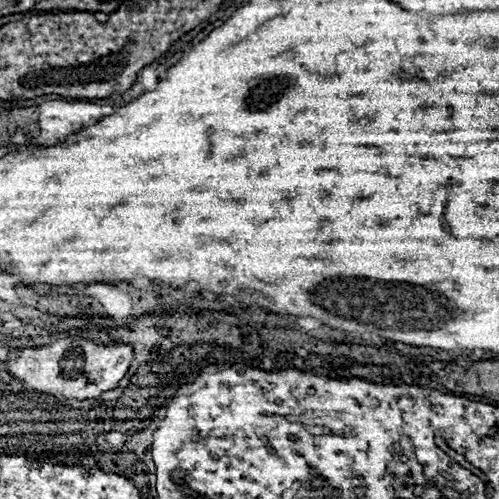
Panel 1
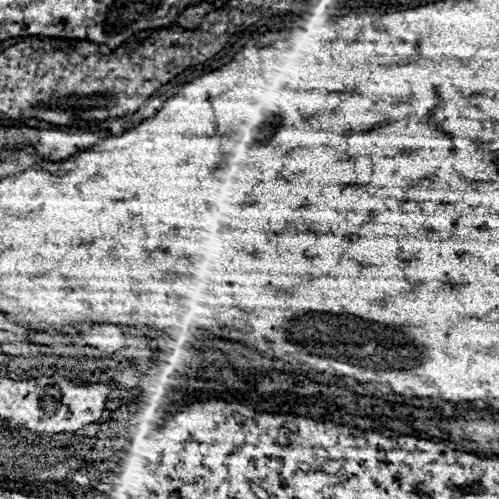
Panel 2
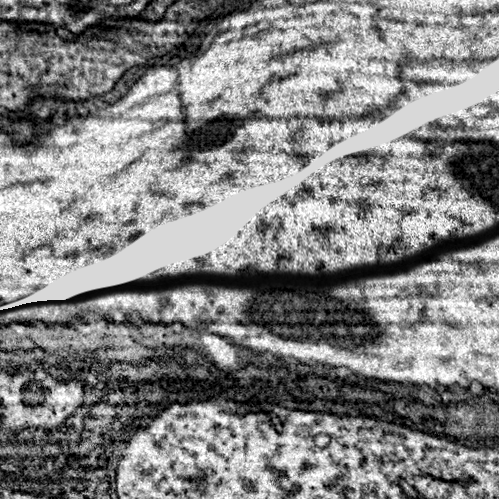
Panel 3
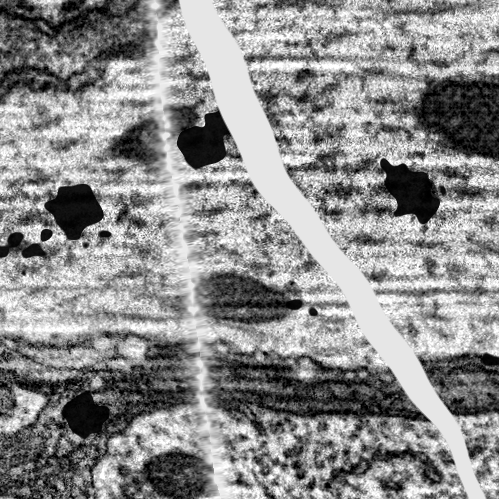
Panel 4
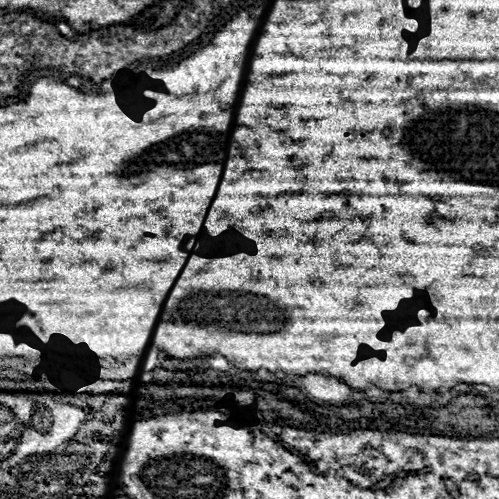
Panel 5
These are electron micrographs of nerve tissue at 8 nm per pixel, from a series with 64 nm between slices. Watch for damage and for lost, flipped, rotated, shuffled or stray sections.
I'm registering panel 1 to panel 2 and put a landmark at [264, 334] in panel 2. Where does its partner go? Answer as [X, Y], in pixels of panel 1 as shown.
[275, 301]

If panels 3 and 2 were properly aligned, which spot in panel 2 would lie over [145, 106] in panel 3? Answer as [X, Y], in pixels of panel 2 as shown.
[177, 116]

